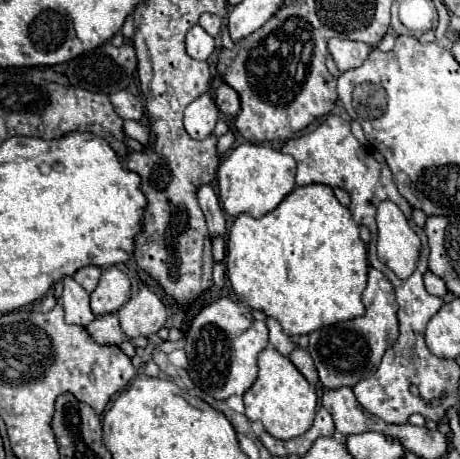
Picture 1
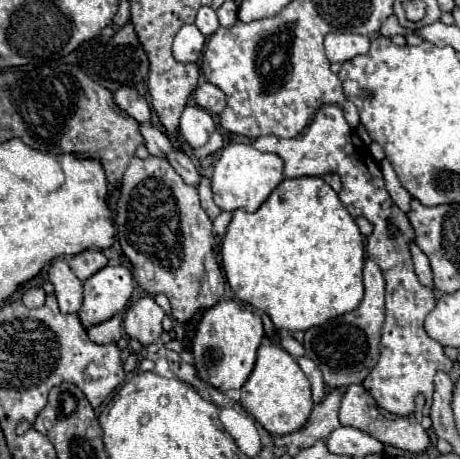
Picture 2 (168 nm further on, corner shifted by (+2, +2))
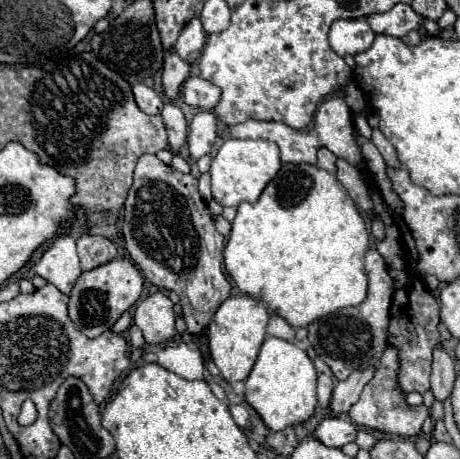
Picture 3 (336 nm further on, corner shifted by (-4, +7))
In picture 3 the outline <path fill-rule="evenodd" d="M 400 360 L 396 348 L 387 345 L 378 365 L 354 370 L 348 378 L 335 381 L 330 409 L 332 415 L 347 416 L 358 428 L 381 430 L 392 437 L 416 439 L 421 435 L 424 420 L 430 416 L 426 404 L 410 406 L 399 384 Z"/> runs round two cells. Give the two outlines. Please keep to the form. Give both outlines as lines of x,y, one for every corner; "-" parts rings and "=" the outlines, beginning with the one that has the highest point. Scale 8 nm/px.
387,345
383,352
382,359
376,365
376,372
372,380
363,389
363,393
359,400
351,406
347,418
358,428
373,428
373,430
381,430
392,437
403,437
408,439
416,439
421,435
424,420
430,416
430,409
426,404
410,406
405,400
405,392
401,390
399,384
400,360
396,348
=
372,365
368,368
354,370
345,380
335,381
330,405
332,415
347,416
351,406
359,400
363,389
372,380
375,372
376,365

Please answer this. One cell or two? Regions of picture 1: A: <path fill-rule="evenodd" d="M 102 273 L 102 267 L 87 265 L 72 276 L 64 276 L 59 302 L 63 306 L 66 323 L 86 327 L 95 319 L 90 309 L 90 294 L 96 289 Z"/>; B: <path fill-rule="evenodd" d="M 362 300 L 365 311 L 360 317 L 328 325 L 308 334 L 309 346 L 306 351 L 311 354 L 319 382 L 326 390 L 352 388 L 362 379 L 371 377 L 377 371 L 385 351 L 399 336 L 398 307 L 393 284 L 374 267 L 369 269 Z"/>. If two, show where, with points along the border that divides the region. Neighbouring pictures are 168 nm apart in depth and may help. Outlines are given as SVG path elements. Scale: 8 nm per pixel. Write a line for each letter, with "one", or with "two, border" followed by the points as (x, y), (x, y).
A: two, border (72, 275), (72, 278), (89, 294)
B: one

